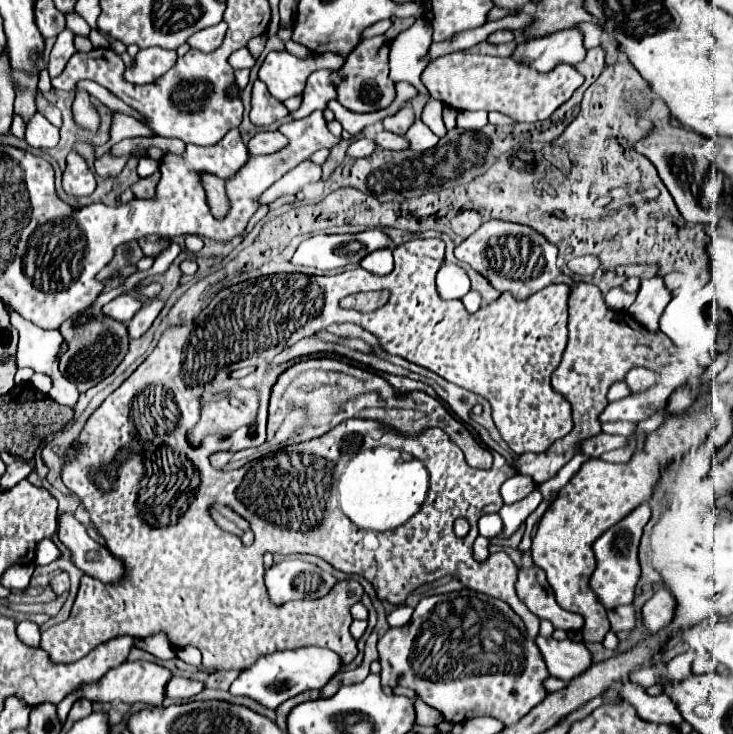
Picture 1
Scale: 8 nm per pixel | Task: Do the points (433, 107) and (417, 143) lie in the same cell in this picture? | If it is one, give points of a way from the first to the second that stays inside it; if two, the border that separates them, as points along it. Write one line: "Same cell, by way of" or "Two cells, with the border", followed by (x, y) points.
Two cells, with the border (420, 119), (436, 135), (438, 135), (439, 138)

